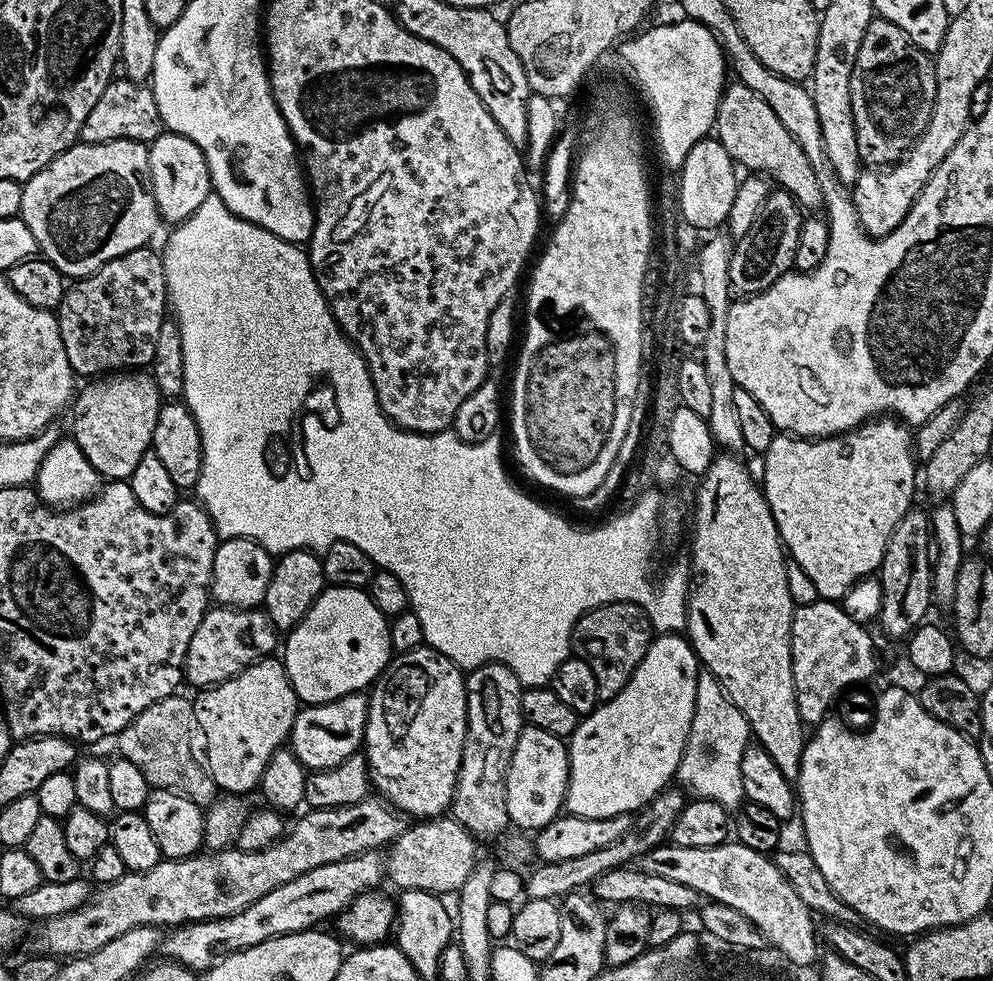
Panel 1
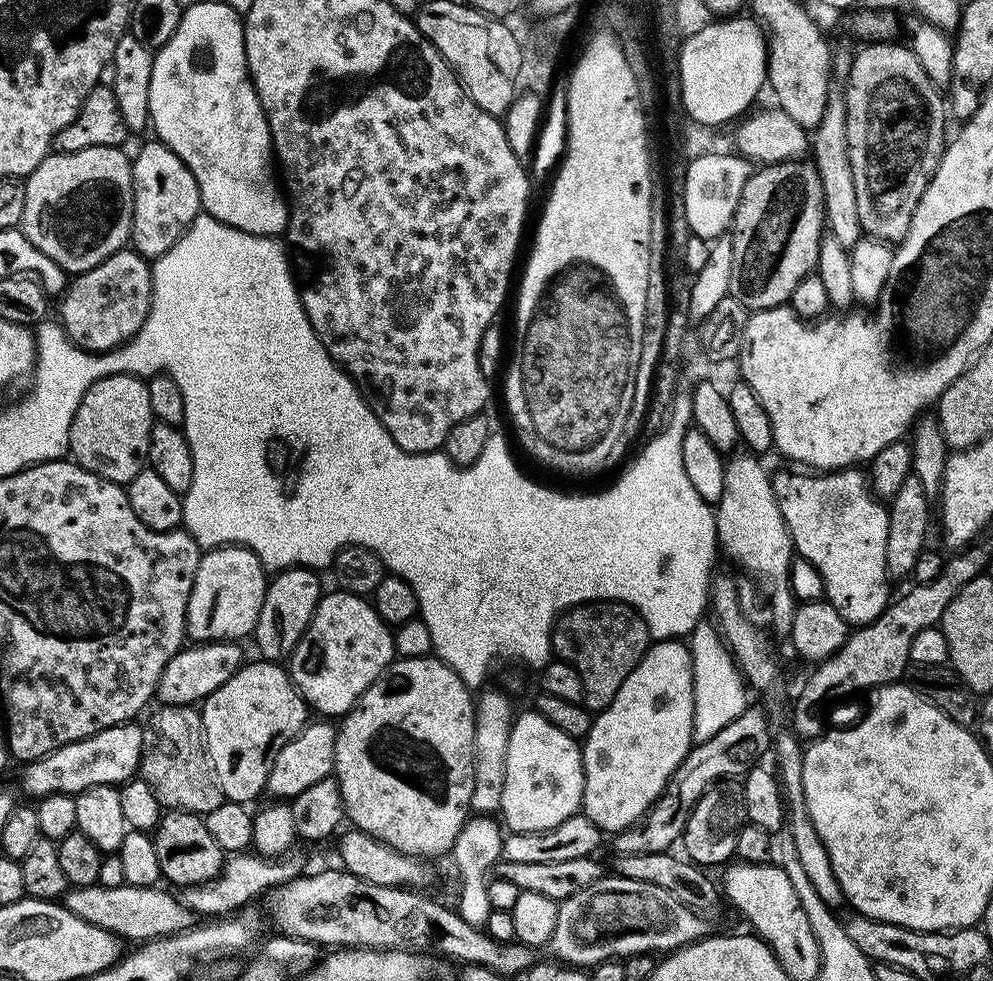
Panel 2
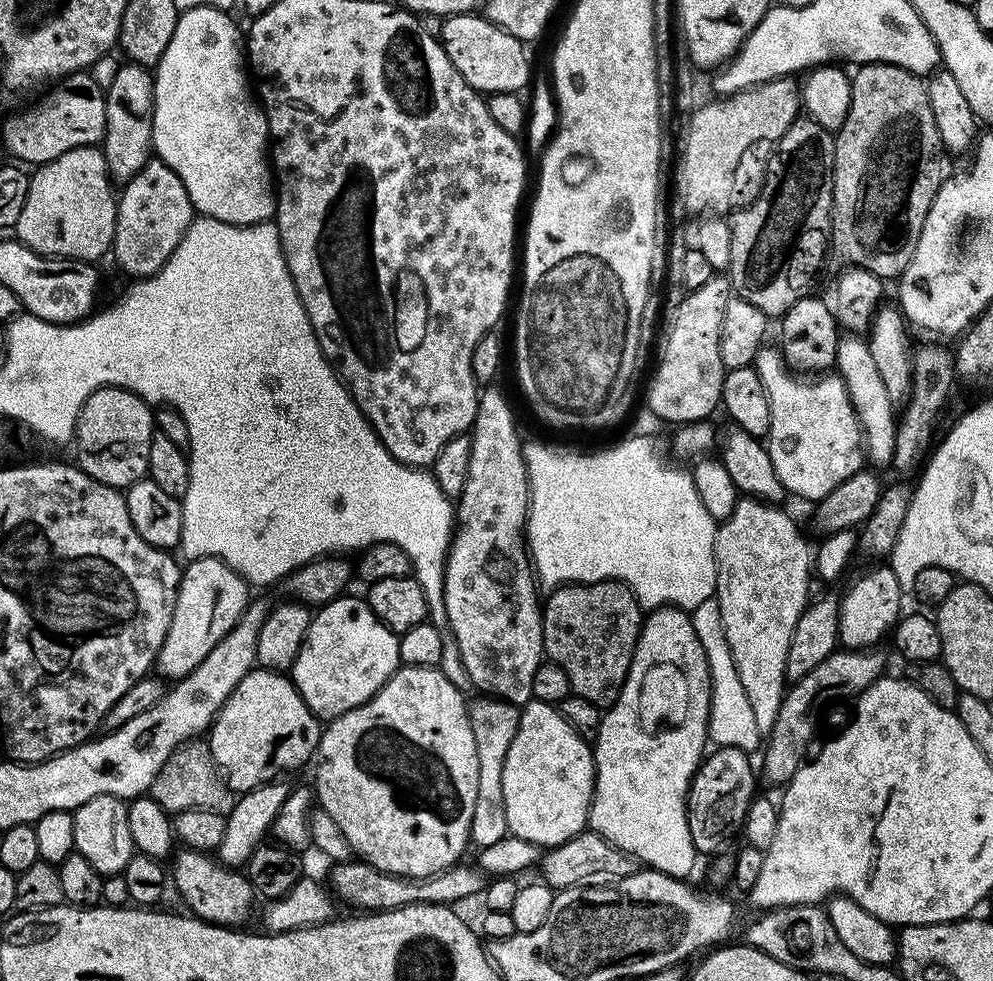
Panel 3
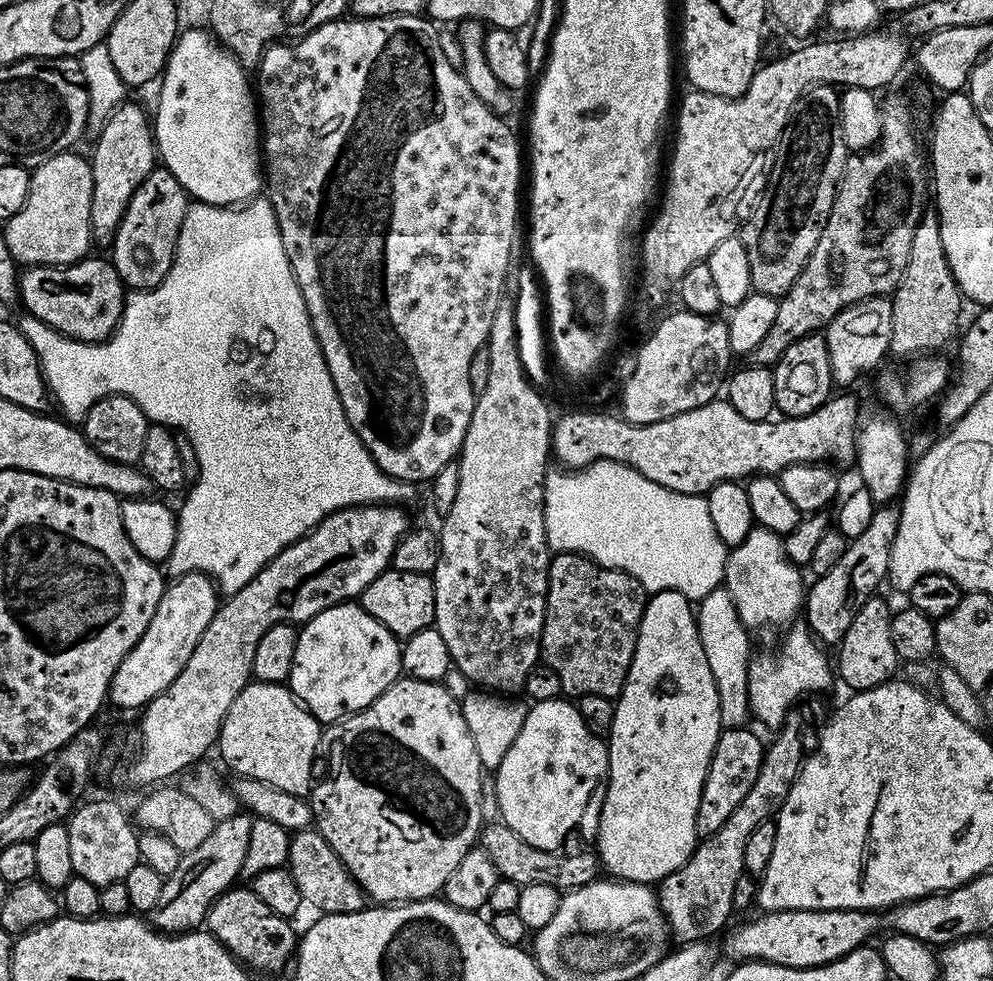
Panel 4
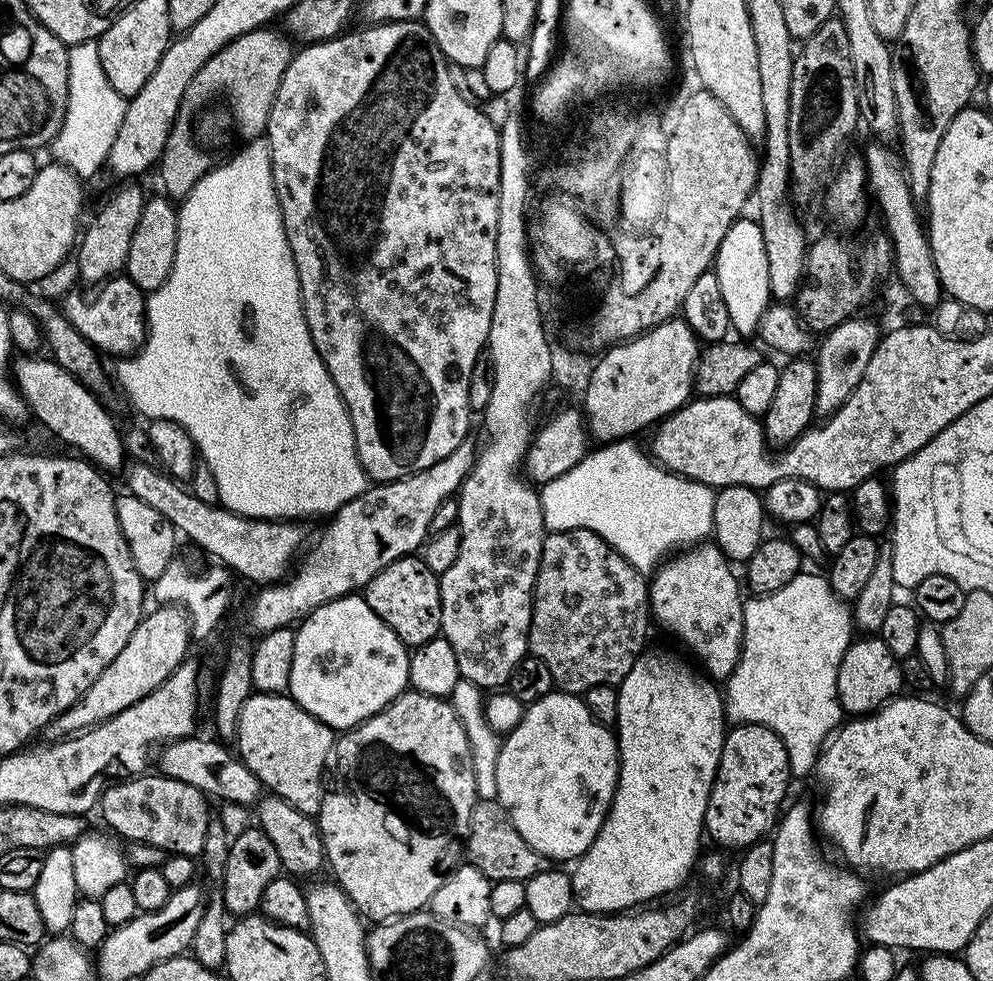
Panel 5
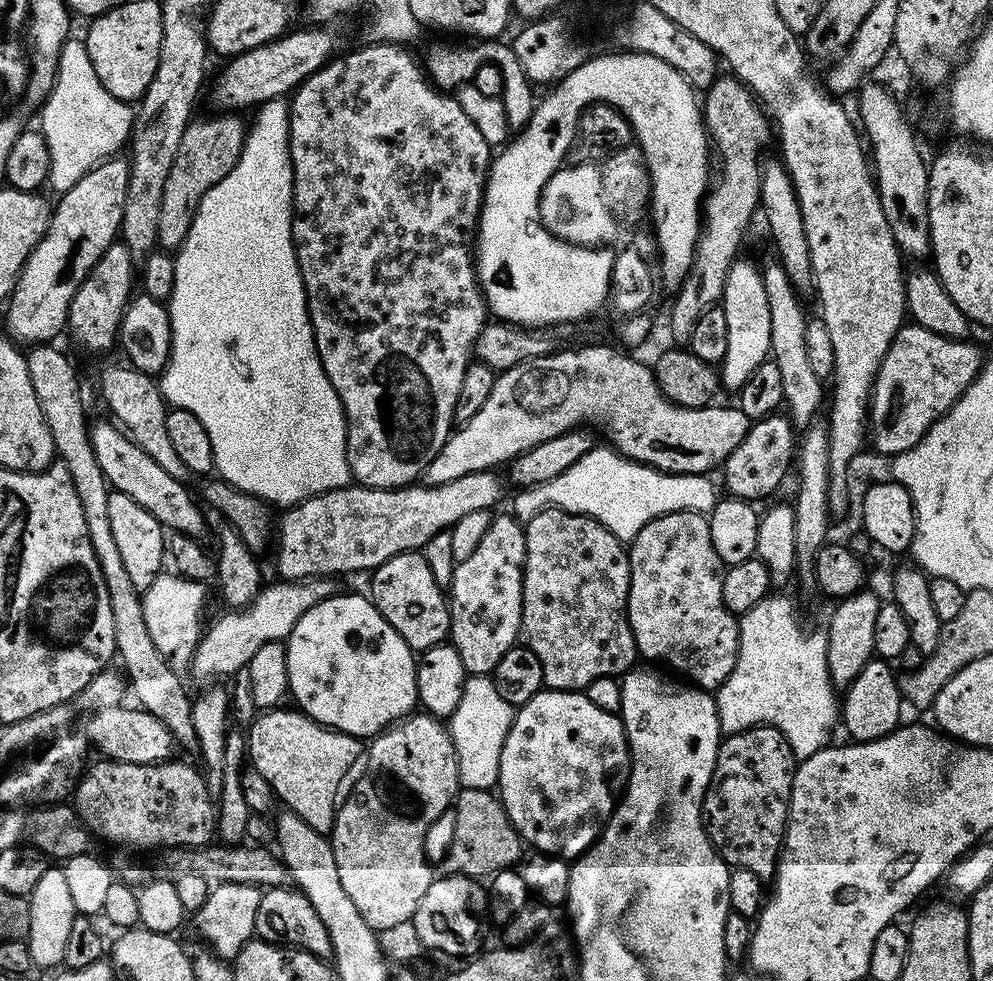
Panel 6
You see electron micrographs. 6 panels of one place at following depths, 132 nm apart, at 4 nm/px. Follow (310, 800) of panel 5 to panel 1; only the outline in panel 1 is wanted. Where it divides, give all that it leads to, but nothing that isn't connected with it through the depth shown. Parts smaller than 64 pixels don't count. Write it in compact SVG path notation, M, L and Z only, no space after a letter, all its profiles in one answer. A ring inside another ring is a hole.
M265 658L242 670L234 678L216 684L212 688L203 689L200 697L192 700L192 709L196 715L195 727L204 735L204 748L208 751L206 767L214 778L217 789L224 794L244 794L259 785L262 774L266 770L266 762L270 762L270 754L278 750L291 737L294 718L298 711L296 691L288 680L283 663L276 658Z

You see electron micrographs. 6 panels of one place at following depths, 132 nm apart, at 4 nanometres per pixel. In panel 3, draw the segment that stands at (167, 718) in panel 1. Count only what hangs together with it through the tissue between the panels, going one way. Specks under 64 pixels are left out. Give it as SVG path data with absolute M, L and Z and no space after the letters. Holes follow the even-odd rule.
M200 738L188 740L172 751L162 770L158 770L150 794L170 814L186 809L208 809L219 816L227 817L236 804L235 793L220 775L212 757L212 749Z

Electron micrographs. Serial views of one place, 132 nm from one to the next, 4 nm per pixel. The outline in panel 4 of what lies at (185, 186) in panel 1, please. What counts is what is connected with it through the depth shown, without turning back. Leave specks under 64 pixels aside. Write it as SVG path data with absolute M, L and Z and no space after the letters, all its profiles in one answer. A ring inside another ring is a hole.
M163 166L153 168L151 174L134 190L130 206L118 226L118 234L110 246L112 265L118 270L120 281L132 290L157 288L171 270L176 257L182 222L190 207L190 197L183 186Z

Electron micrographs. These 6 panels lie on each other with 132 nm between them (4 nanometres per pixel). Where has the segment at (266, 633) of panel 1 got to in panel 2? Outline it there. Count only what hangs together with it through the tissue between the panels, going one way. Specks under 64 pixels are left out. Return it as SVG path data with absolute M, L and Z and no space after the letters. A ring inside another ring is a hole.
M210 640L196 642L191 646L185 646L166 662L166 670L162 670L162 678L158 678L155 699L161 705L170 706L196 706L214 694L245 663L246 657L240 649L239 643L230 640Z

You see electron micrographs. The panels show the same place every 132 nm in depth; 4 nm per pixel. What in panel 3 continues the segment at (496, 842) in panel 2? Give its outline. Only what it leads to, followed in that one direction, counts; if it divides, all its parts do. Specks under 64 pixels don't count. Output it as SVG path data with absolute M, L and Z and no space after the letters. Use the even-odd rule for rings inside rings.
M477 695L468 700L470 731L474 734L474 750L478 754L478 799L474 802L474 818L470 818L470 840L477 849L494 846L509 835L506 822L506 797L502 795L502 766L506 766L506 753L518 734L520 708L499 700L496 696Z

